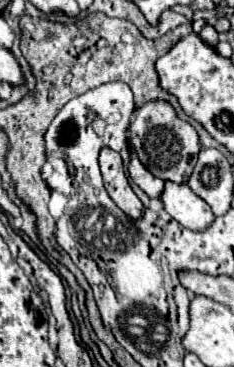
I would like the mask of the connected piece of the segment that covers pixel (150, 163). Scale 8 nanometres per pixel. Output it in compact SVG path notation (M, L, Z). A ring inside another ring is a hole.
M157 100L145 102L139 110L135 110L131 124L127 128L127 138L129 144L137 150L139 160L153 176L161 180L173 180L173 182L187 182L197 162L197 154L201 150L195 128L179 120L171 104L157 102Z

